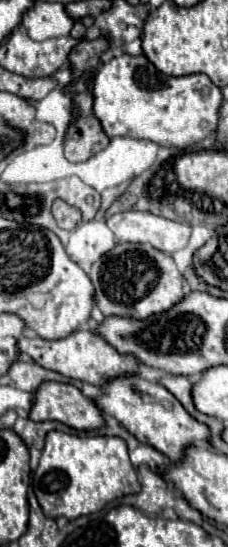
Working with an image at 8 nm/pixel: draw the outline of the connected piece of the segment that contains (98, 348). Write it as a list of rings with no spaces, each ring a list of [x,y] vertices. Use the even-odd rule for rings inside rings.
[[[75,330],[65,338],[59,340],[43,340],[43,338],[19,338],[17,342],[19,350],[29,354],[33,358],[33,362],[37,362],[39,366],[59,372],[67,378],[73,380],[81,380],[81,382],[89,382],[89,384],[103,384],[109,378],[115,376],[123,376],[123,374],[133,374],[137,372],[139,362],[133,356],[121,356],[115,348],[111,348],[101,336],[97,336],[91,330]]]

